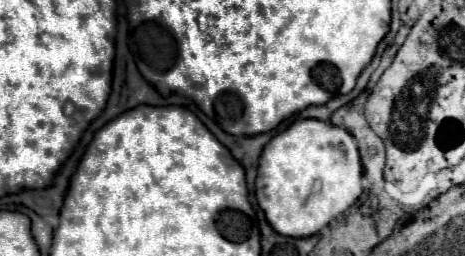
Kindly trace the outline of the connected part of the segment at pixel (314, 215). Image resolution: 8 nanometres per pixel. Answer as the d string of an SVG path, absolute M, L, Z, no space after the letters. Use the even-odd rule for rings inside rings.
M296 120L265 145L255 179L255 197L277 233L311 237L361 197L361 173L359 151L349 132L329 121Z

